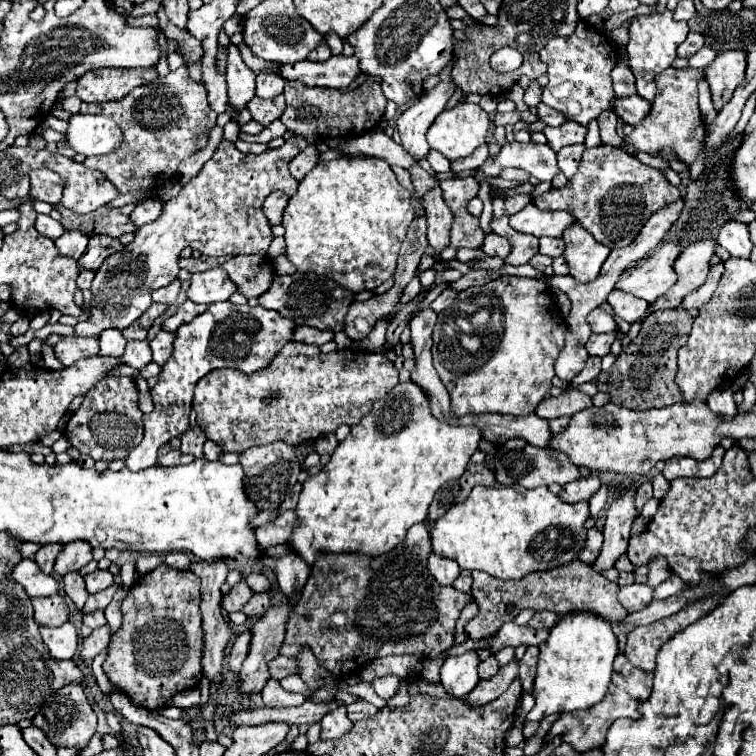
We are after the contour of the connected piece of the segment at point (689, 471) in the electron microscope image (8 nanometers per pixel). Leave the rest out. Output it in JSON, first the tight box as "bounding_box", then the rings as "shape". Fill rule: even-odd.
{"bounding_box":[663,445,725,481],"shape":[[[717,445],[717,449],[713,449],[711,457],[705,461],[693,461],[689,457],[673,457],[673,461],[665,461],[663,475],[667,481],[673,481],[677,477],[711,477],[719,469],[723,453],[725,449]]]}

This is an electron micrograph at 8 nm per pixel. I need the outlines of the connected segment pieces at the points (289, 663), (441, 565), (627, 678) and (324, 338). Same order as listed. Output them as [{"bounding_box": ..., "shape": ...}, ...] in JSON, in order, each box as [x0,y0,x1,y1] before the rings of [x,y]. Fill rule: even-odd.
[{"bounding_box":[269,657,297,679],"shape":[[[275,657],[273,661],[269,661],[269,673],[273,679],[283,679],[287,675],[297,673],[297,661],[293,657]]]},{"bounding_box":[429,553,459,585],"shape":[[[435,553],[429,555],[429,573],[437,579],[439,585],[453,585],[453,581],[459,577],[459,565],[453,559],[437,557]]]},{"bounding_box":[549,653,653,751],"shape":[[[619,653],[615,657],[615,663],[613,663],[613,677],[611,677],[611,685],[609,685],[609,693],[605,695],[605,701],[593,705],[593,709],[585,709],[585,711],[577,711],[577,713],[565,713],[561,715],[551,731],[549,731],[549,737],[555,737],[555,735],[561,735],[565,743],[573,745],[577,751],[585,751],[585,749],[597,749],[605,743],[605,735],[607,735],[607,729],[611,727],[611,723],[619,717],[639,717],[639,705],[647,701],[649,693],[651,693],[651,685],[653,685],[653,673],[651,671],[643,671],[643,669],[637,669],[633,667],[625,657],[623,653]]]},{"bounding_box":[293,325,333,345],"shape":[[[301,325],[301,327],[293,329],[293,341],[301,341],[301,343],[307,343],[307,345],[323,345],[331,339],[333,339],[333,333],[319,331],[319,329],[309,327],[309,325]]]}]

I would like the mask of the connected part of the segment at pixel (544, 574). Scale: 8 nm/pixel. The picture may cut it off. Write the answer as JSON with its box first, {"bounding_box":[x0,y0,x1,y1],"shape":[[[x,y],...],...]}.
{"bounding_box":[465,559,629,641],"shape":[[[579,559],[565,563],[557,569],[529,573],[527,577],[513,579],[513,581],[501,581],[485,571],[473,571],[471,577],[473,577],[471,595],[475,597],[479,613],[473,617],[473,621],[465,625],[465,631],[467,631],[467,637],[473,641],[479,641],[497,633],[503,623],[513,621],[517,613],[527,607],[535,611],[539,609],[555,611],[557,615],[567,615],[571,611],[593,611],[609,619],[611,623],[621,623],[629,615],[629,611],[623,605],[619,605],[619,599],[617,599],[619,585],[607,581],[591,565],[585,565]]]}

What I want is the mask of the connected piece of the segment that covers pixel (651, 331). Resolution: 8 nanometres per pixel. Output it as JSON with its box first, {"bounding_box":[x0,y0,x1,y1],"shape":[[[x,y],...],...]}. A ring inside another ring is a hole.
{"bounding_box":[597,309,693,411],"shape":[[[685,309],[673,311],[653,311],[645,317],[639,335],[629,343],[625,351],[619,353],[613,367],[597,377],[597,387],[611,395],[611,403],[633,409],[647,411],[651,407],[667,407],[681,401],[673,377],[677,373],[677,351],[685,345],[691,333],[693,317]]]}

